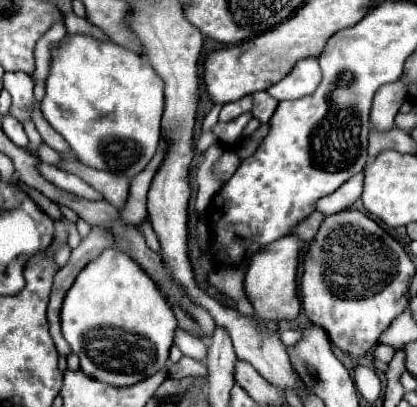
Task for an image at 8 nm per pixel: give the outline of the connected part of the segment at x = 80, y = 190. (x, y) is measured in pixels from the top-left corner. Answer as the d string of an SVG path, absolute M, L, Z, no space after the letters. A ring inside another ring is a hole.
M39 163L39 171L45 179L49 179L51 183L55 183L57 187L65 189L65 191L71 191L79 197L85 197L85 199L91 199L91 201L99 201L103 199L103 195L99 191L95 191L93 187L89 187L83 179L79 179L77 175L71 175L71 173L65 173L53 165L47 165L47 163Z

